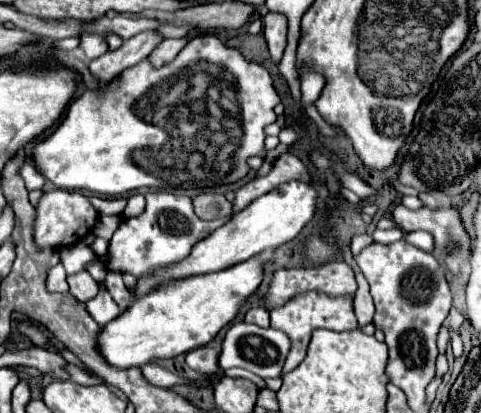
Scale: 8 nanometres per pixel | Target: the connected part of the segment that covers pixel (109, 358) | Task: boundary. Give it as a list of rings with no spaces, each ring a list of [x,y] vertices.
[[[255,256],[245,264],[235,264],[221,272],[161,284],[161,288],[155,288],[147,296],[133,300],[117,320],[101,328],[97,334],[97,352],[113,368],[139,368],[205,346],[235,318],[239,306],[257,290],[261,280],[263,260]]]

